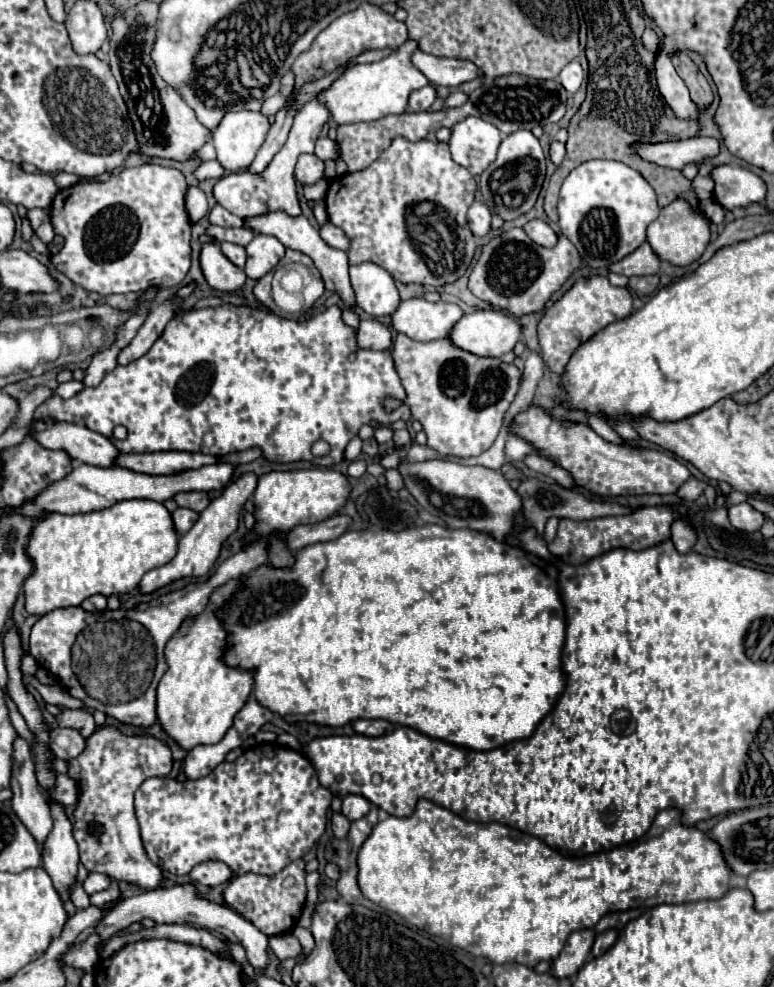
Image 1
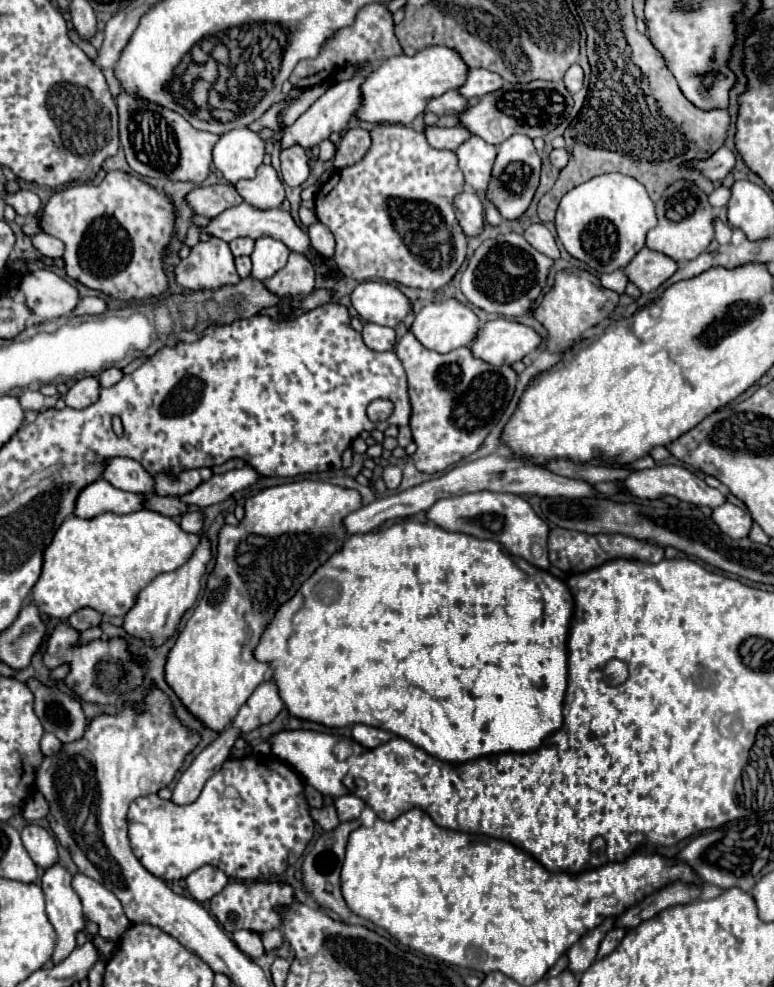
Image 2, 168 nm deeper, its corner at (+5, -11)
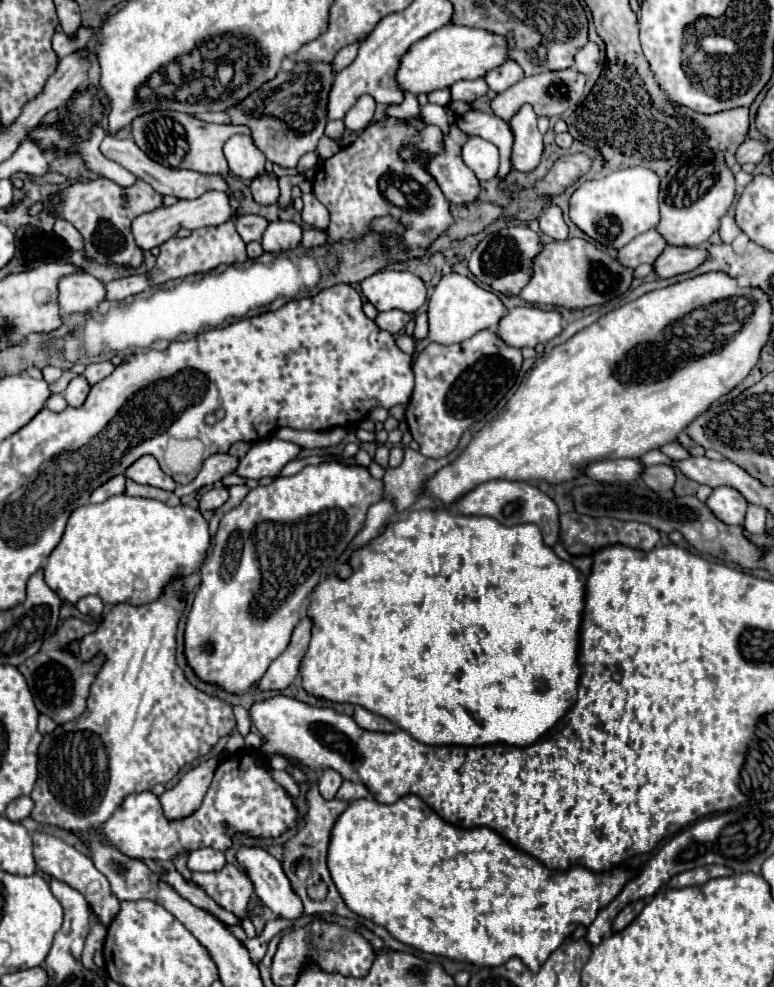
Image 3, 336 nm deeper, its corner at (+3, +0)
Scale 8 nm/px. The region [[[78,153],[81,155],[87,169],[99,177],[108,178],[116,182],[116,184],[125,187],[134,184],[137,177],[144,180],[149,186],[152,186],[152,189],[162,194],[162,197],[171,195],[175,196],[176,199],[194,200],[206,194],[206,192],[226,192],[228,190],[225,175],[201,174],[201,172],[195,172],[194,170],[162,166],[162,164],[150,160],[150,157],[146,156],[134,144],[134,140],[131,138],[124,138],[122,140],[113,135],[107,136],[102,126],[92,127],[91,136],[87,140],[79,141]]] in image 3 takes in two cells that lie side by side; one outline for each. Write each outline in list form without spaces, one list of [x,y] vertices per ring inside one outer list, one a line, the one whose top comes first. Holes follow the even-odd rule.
[[[102,126],[92,127],[91,136],[87,140],[79,141],[78,153],[87,169],[125,187],[134,184],[137,176],[102,154],[100,146],[105,136]]]
[[[105,136],[103,139],[100,150],[106,158],[121,164],[123,168],[132,172],[134,176],[144,180],[152,189],[162,194],[162,197],[166,195],[175,196],[176,199],[183,200],[194,200],[200,196],[211,191],[222,191],[228,190],[228,184],[226,184],[226,176],[218,174],[201,174],[201,172],[195,172],[194,170],[179,169],[179,168],[168,168],[168,166],[162,166],[154,160],[150,160],[149,156],[146,156],[131,138],[116,138],[116,136]]]

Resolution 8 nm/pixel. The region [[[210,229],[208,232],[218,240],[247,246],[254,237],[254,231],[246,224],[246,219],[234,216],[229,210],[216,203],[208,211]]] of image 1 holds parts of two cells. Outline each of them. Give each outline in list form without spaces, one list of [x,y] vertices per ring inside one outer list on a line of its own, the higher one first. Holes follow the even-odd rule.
[[[216,203],[211,211],[208,211],[210,225],[217,225],[223,228],[248,228],[246,219],[234,216],[229,210],[222,208],[221,204]]]
[[[210,225],[208,232],[218,240],[240,246],[247,246],[254,237],[254,231],[248,228],[223,228],[217,225]]]

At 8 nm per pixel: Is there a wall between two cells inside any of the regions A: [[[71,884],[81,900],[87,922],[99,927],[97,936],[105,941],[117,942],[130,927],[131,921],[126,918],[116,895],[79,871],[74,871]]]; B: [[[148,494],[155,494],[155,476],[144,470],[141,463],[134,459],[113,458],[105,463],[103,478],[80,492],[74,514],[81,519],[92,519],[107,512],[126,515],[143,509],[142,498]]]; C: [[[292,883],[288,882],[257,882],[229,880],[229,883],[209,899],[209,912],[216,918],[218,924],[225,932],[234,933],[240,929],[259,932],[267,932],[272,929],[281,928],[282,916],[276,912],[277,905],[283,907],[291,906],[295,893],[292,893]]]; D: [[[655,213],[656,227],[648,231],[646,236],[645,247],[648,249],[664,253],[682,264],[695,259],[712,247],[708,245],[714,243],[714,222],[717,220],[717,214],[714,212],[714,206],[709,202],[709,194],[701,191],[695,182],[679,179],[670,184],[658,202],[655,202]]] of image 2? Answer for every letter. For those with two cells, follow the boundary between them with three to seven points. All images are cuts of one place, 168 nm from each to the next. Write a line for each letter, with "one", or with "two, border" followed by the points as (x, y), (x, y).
A: one
B: two, border (103, 478), (117, 488), (143, 495)
C: one
D: one

